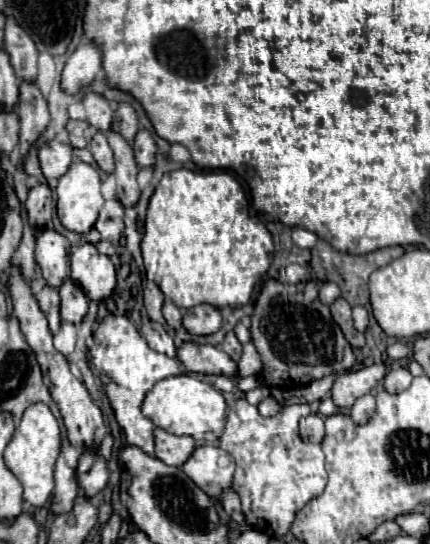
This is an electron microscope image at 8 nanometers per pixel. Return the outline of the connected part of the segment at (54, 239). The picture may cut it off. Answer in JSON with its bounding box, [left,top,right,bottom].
[36,228,70,288]

